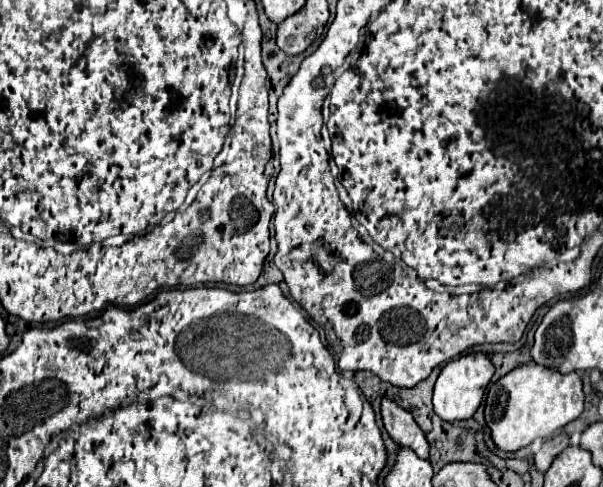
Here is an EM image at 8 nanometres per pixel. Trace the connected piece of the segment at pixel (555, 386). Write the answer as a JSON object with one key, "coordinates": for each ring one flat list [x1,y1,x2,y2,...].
{"coordinates":[[522,363,488,387,486,423,494,443,504,451,516,451,530,445,536,437,550,439,566,423,574,421,584,409,582,379,578,373,556,373,542,365]]}

